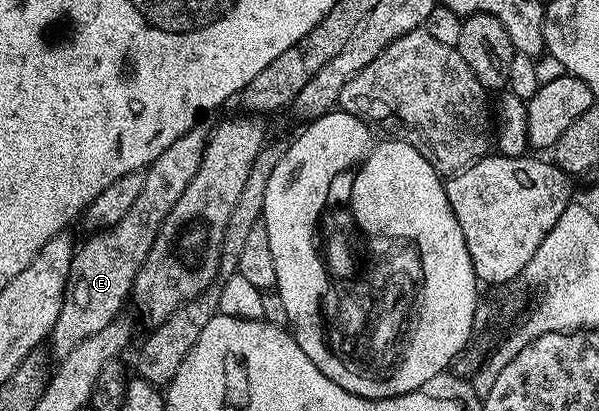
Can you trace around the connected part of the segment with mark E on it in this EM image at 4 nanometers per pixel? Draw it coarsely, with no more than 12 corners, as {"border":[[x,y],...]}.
{"border":[[192,127],[131,209],[76,248],[47,336],[57,357],[120,316],[205,152]]}

